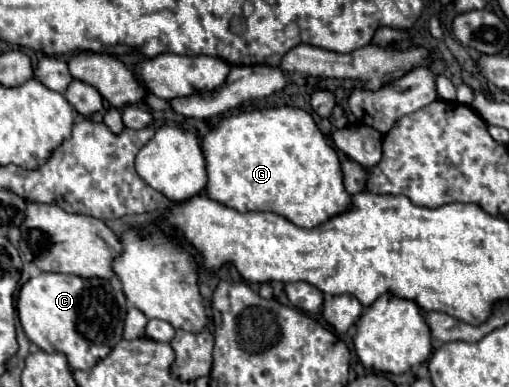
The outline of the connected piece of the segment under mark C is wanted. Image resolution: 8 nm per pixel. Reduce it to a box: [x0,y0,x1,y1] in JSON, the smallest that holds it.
[17,273,127,371]

